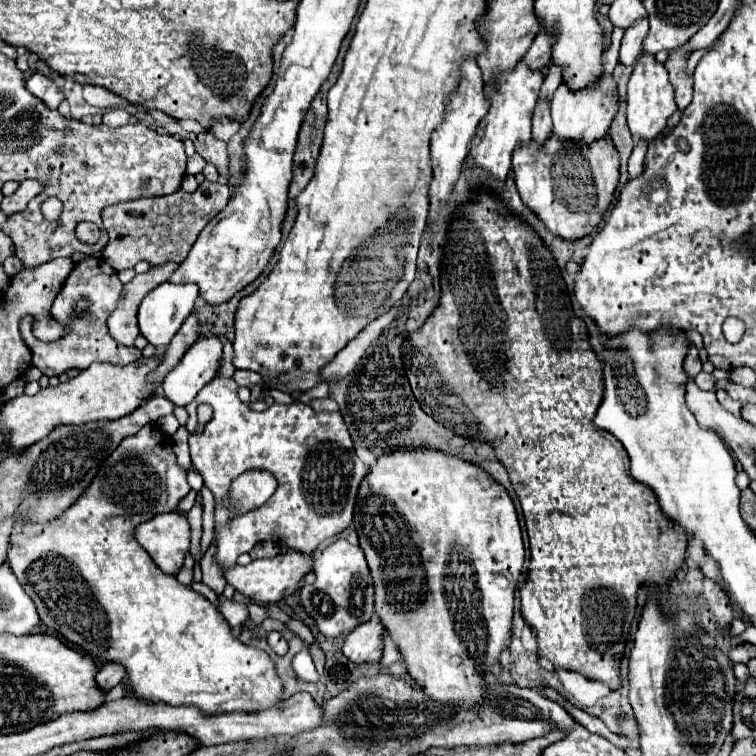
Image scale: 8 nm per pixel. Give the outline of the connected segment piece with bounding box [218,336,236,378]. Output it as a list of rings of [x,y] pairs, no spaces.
[[[225,336],[218,337],[223,344],[223,365],[219,373],[225,378],[231,378],[236,370],[233,365],[233,346]]]

